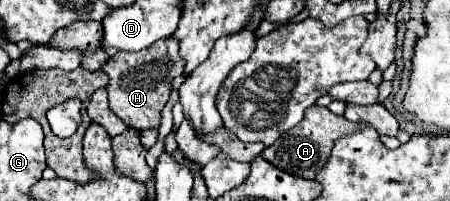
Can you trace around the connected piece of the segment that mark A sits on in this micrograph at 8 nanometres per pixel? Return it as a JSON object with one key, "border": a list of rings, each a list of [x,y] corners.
{"border":[[[312,105],[306,109],[304,121],[300,125],[296,125],[294,129],[290,129],[288,133],[284,133],[284,137],[280,137],[280,141],[266,147],[262,157],[290,175],[314,179],[314,175],[324,167],[324,163],[334,147],[334,141],[346,133],[352,133],[352,131],[356,131],[356,125],[352,121],[344,119],[342,115],[332,113],[328,107]]]}

